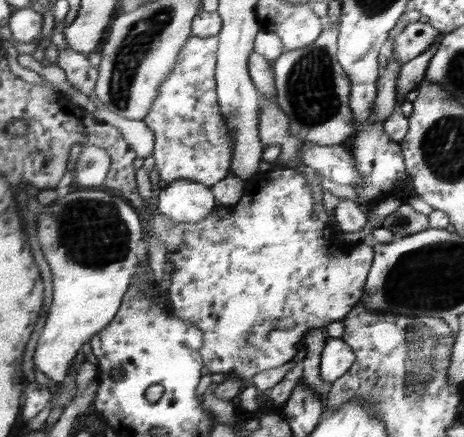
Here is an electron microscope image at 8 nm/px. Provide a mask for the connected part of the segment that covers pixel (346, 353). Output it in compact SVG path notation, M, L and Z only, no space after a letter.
M329 337L322 349L320 379L331 383L337 381L353 366L354 360L354 350L346 341Z

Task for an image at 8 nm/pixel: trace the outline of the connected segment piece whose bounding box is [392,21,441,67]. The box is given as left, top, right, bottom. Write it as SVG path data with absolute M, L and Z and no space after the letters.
M412 22L402 30L392 41L392 55L397 64L402 67L406 62L430 48L438 40L440 32L430 24Z

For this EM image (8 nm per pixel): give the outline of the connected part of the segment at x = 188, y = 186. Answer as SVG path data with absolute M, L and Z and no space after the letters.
M178 180L163 185L159 211L180 223L206 220L218 206L212 186L201 181Z

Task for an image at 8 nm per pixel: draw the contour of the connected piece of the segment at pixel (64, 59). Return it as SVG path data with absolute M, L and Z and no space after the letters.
M70 47L70 50L59 52L58 61L68 80L82 93L90 95L97 89L100 70L95 70L92 62L84 54Z

